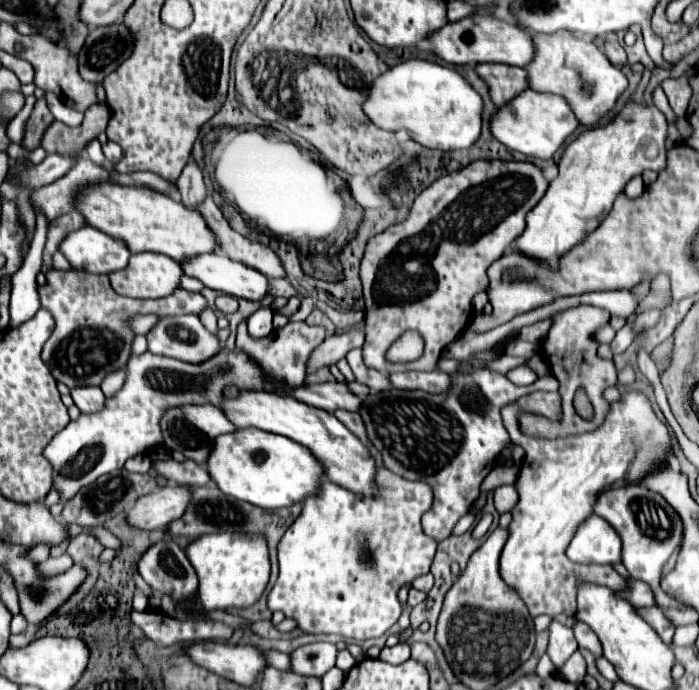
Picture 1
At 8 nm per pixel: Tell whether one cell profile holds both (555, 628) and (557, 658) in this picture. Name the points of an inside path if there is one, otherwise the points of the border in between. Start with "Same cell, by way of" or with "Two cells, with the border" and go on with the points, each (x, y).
Same cell, by way of (553, 643)

